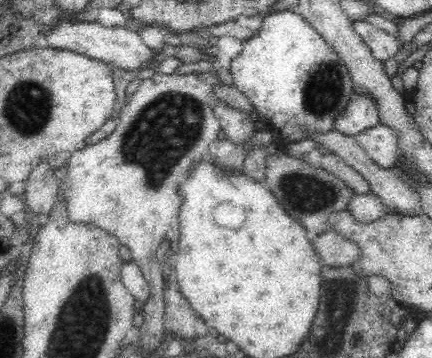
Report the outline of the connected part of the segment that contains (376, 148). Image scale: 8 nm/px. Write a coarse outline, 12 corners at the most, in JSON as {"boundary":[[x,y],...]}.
{"boundary":[[379,123],[354,138],[379,167],[390,169],[398,135]]}

